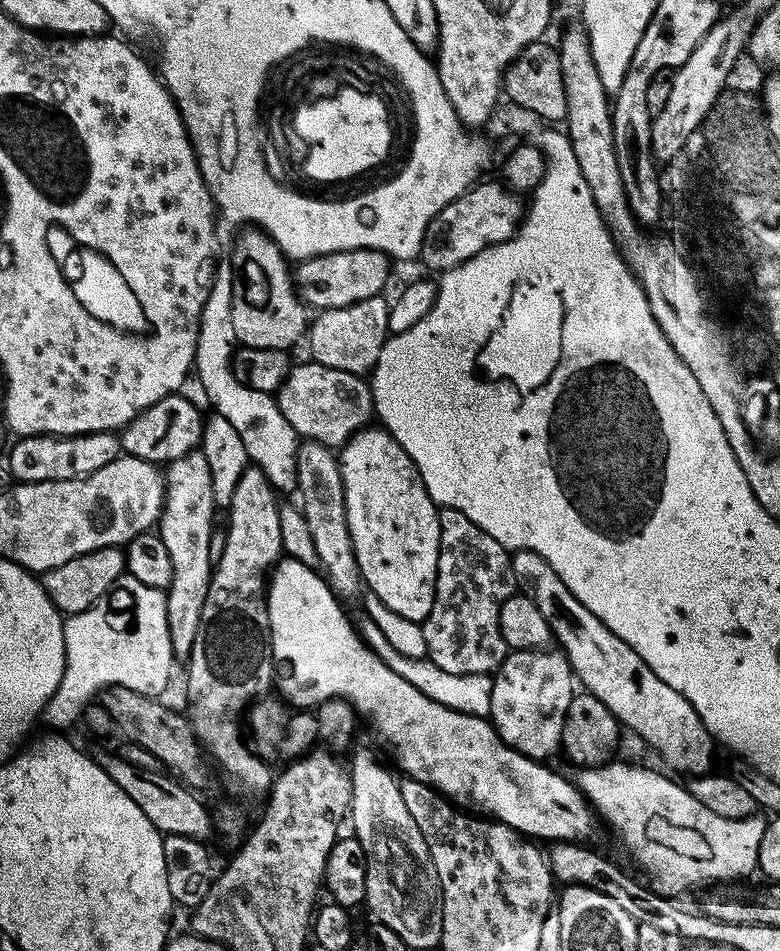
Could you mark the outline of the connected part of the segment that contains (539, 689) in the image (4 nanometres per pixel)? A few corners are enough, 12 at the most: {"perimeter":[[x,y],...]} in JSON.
{"perimeter":[[512,650],[492,681],[500,739],[544,762],[562,748],[574,676]]}

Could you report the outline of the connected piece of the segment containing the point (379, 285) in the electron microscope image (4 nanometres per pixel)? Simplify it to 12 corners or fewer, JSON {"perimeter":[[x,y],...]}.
{"perimeter":[[373,248],[309,256],[294,280],[305,305],[381,295],[389,257]]}

